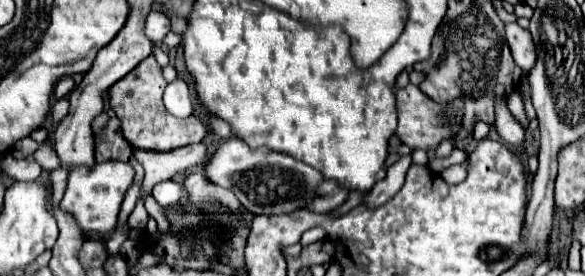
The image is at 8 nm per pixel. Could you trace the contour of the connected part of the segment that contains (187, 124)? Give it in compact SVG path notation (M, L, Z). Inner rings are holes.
M148 55L134 71L130 71L108 89L110 107L122 123L122 133L126 141L136 149L166 153L184 145L198 143L208 135L208 123L204 117L192 115L188 119L178 119L166 111L162 103L164 87L166 79L162 77L162 67L156 63L154 55Z

